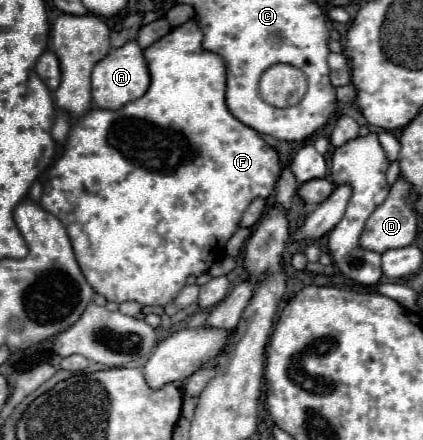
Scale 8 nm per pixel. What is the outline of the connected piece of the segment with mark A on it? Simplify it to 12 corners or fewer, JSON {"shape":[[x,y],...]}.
{"shape":[[137,41],[111,49],[91,75],[93,101],[121,109],[149,89]]}

